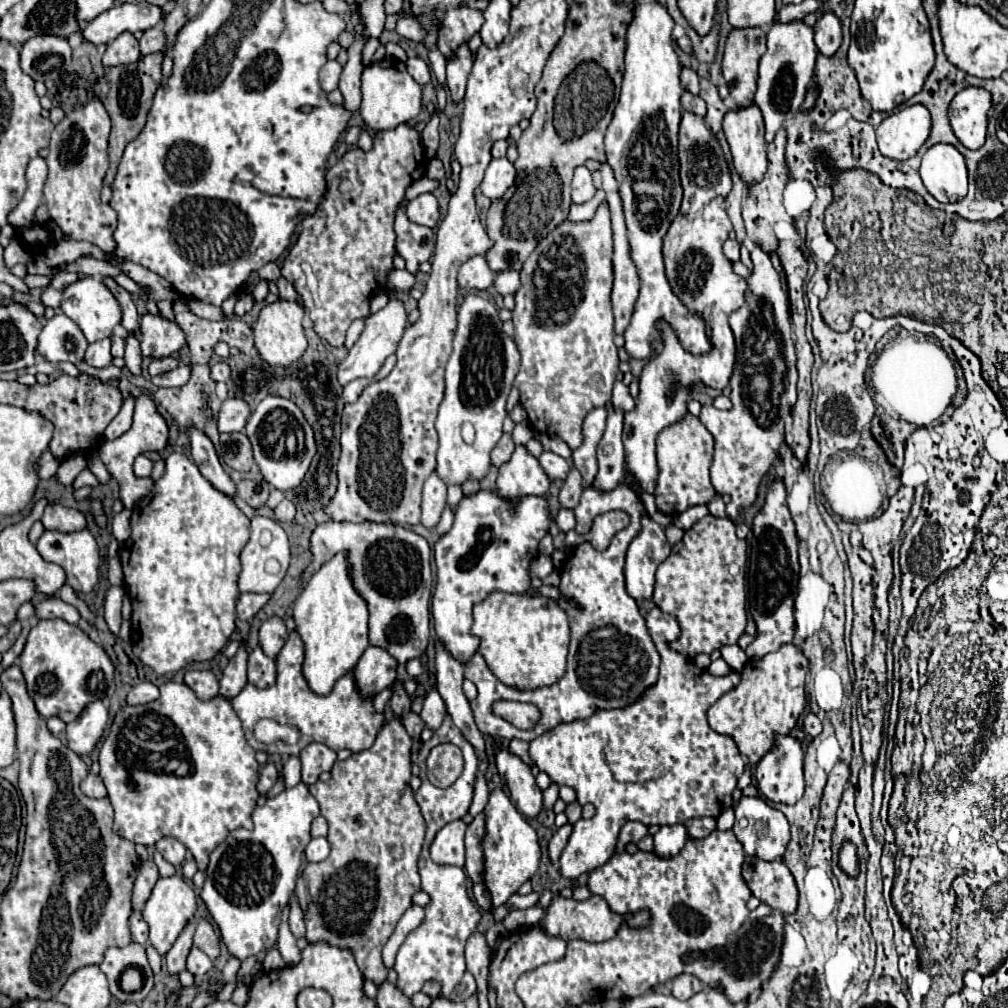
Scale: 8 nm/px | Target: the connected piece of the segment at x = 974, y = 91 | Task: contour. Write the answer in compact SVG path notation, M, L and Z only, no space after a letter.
M965 87L949 105L949 123L955 137L967 149L979 149L985 143L987 111L991 109L991 95L983 87Z

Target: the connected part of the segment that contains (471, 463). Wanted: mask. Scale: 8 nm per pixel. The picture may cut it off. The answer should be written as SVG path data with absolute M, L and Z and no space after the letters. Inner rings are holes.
M469 295L459 307L459 325L453 339L453 353L445 367L445 397L437 413L437 433L439 433L439 449L437 449L437 469L435 473L445 481L445 485L463 485L467 479L481 481L489 467L489 453L497 445L503 435L503 419L505 419L505 401L513 387L513 379L519 371L519 349L511 337L501 331L501 321L497 317L497 309L491 301ZM465 423L471 423L475 429L475 441L467 445L461 437L461 429Z

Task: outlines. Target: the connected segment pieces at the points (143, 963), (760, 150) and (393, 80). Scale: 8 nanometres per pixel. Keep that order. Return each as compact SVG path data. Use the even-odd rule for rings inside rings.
M129 943L125 947L109 947L109 951L105 953L103 963L99 965L101 971L107 975L109 981L109 991L123 1003L127 1001L141 1001L147 997L147 993L153 989L153 971L149 967L147 961L147 953L145 953L145 945L141 943ZM129 967L137 967L143 979L141 989L127 993L121 989L121 975L129 969Z
M755 105L729 111L723 121L723 131L741 179L747 185L759 183L767 169L767 141L763 139L761 111Z
M383 59L381 63L367 65L363 71L363 103L359 115L363 117L365 125L373 131L395 129L401 123L417 117L421 111L421 85L417 85L405 69L405 63L397 59Z

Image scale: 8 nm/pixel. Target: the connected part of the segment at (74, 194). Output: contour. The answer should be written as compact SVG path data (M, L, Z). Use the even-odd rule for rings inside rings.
M91 99L79 109L83 117L65 117L59 121L51 133L49 143L49 177L45 183L45 205L51 219L63 229L67 239L89 241L103 253L113 253L113 231L117 227L117 213L109 203L103 203L99 193L103 187L103 177L109 169L107 159L107 139L111 133L109 113L99 99Z

